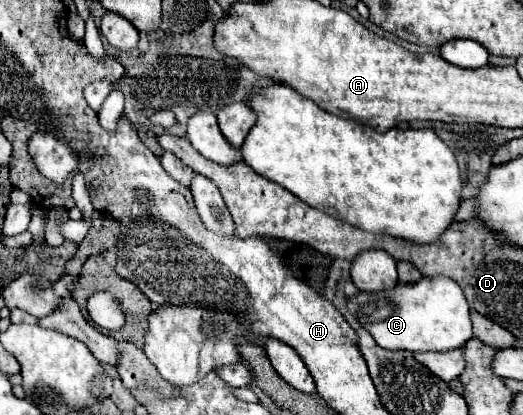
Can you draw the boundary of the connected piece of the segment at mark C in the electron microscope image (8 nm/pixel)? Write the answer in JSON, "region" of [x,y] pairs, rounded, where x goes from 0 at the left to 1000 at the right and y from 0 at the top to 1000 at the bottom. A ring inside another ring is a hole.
{"region":[[[853,665],[803,670],[792,684],[757,684],[730,704],[685,704],[662,718],[662,733],[688,786],[738,843],[853,848],[883,839],[883,829],[902,814],[899,737],[891,733],[883,694]]]}

